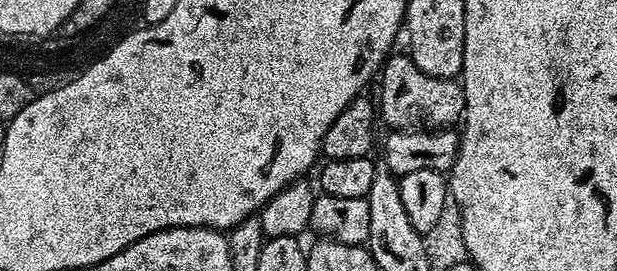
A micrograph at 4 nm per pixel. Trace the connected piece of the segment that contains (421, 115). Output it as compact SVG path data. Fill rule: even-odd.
M397 55L389 56L388 60L385 61L382 72L378 77L378 85L380 81L380 101L378 97L378 117L381 122L384 121L389 126L387 127L392 131L411 131L414 129L427 129L429 131L435 131L437 129L451 129L457 124L464 116L464 86L459 80L450 77L435 77L434 75L426 75L418 67L418 63L414 63L411 56L404 55L404 57L396 57Z

